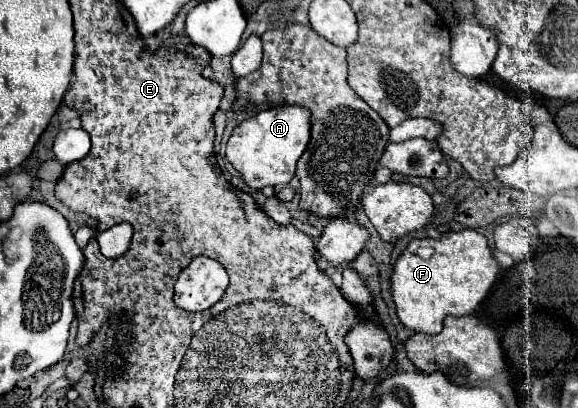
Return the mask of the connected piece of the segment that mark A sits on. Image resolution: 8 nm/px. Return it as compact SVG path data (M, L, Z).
M280 106L258 112L234 128L226 144L228 162L242 174L252 190L264 186L286 186L294 178L296 162L310 138L310 112L300 106Z

